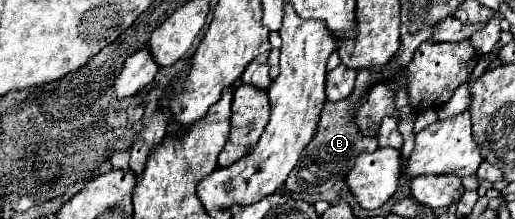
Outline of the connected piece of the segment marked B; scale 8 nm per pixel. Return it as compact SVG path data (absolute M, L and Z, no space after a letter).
M360 69L358 77L356 77L354 93L348 99L342 99L338 103L326 101L316 137L308 143L308 147L304 149L304 153L298 159L298 167L294 167L294 171L286 179L288 193L318 195L318 193L328 191L336 181L340 181L340 179L344 179L348 175L348 171L354 167L354 161L356 161L356 157L360 153L372 153L378 147L378 141L374 137L360 135L356 123L352 123L350 115L348 115L348 107L352 109L352 105L360 99L360 95L366 93L366 89L370 87L372 79L374 79L372 69Z

